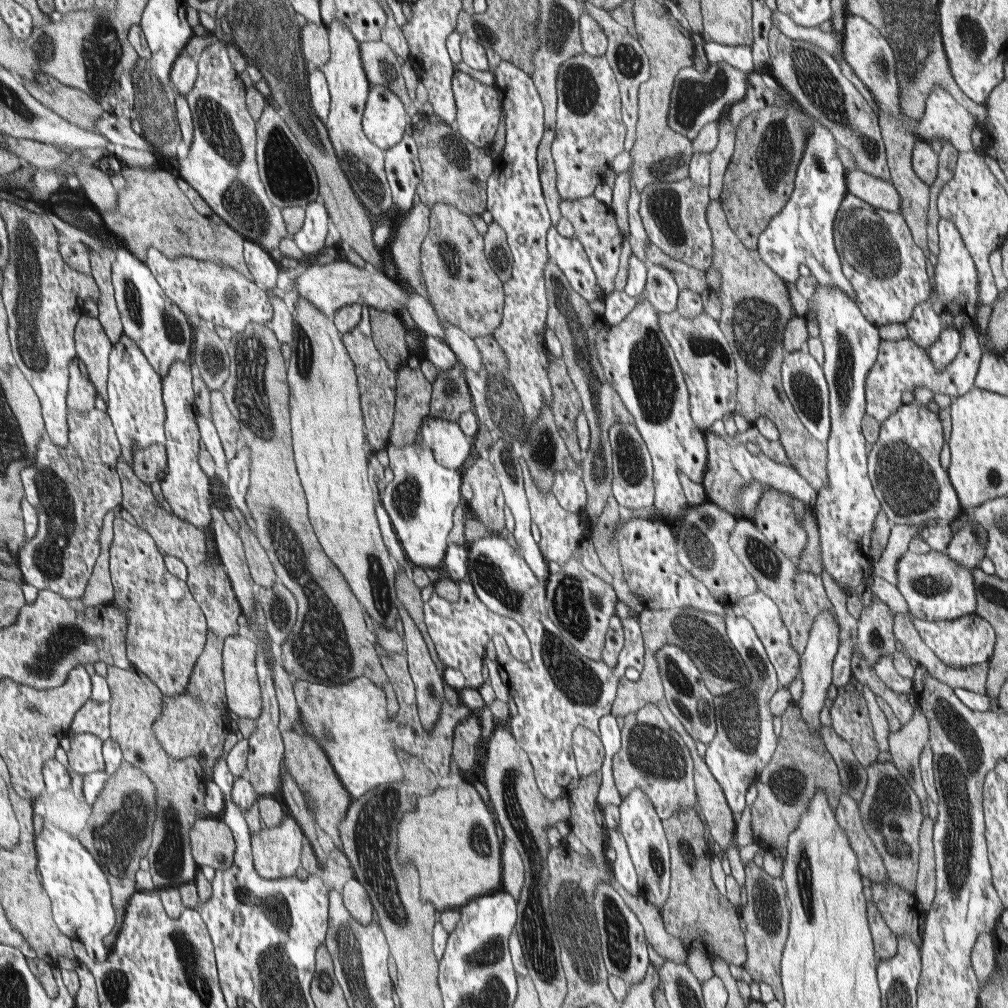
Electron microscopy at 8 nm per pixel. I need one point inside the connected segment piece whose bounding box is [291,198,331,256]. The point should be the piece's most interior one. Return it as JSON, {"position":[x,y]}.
{"position":[310,238]}

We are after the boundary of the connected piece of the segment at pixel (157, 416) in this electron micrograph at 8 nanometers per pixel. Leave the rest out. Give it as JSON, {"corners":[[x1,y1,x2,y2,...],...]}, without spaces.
{"corners":[[120,335,120,339,113,344,109,355,109,374,107,377,108,403,105,406,109,418,113,421,118,440,121,443,122,457,132,465,132,447,134,445,150,446,152,444,165,444,165,422,168,413,165,411,164,391,161,386,161,374,149,363,146,354,143,354,138,344,128,335]]}

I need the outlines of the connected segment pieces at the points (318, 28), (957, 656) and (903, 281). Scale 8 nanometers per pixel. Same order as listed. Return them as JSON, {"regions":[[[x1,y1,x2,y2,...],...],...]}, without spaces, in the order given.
{"regions":[[[305,22,302,28,302,50,308,64,321,69,332,56,328,27,324,24]],[[968,614,955,620,936,620,928,622,918,618,912,618,920,638,924,644,934,650,934,654,948,666,954,668,970,667,988,662,995,649,995,630,984,618,974,614]],[[847,193,834,219,834,246,842,262,842,272,856,292,856,303,866,320,874,326,905,323,912,316,914,307,930,297,930,279,926,270,928,256,914,242,906,220,898,211,870,206,861,198]]]}

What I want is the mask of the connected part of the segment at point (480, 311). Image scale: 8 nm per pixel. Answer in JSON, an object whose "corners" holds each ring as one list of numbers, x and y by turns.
{"corners":[[438,203,431,210,429,234,421,246,421,269,428,291,428,300,432,302,434,310,440,311,452,325,460,327,472,339,492,336,498,329,498,324,504,320,502,308,505,308,505,288,504,282,500,280,486,258,483,235,477,231,470,215,464,214,452,205]]}

